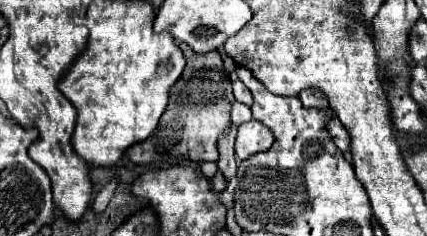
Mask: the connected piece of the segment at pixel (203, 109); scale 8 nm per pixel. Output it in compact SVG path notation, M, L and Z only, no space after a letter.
M179 44L179 48L185 54L187 66L169 92L169 104L153 136L125 152L125 156L135 164L153 164L157 160L171 162L177 158L187 158L197 166L203 162L217 162L219 136L225 130L231 130L231 104L235 98L231 92L231 78L223 68L221 54L217 50L209 54L197 54L187 44Z

